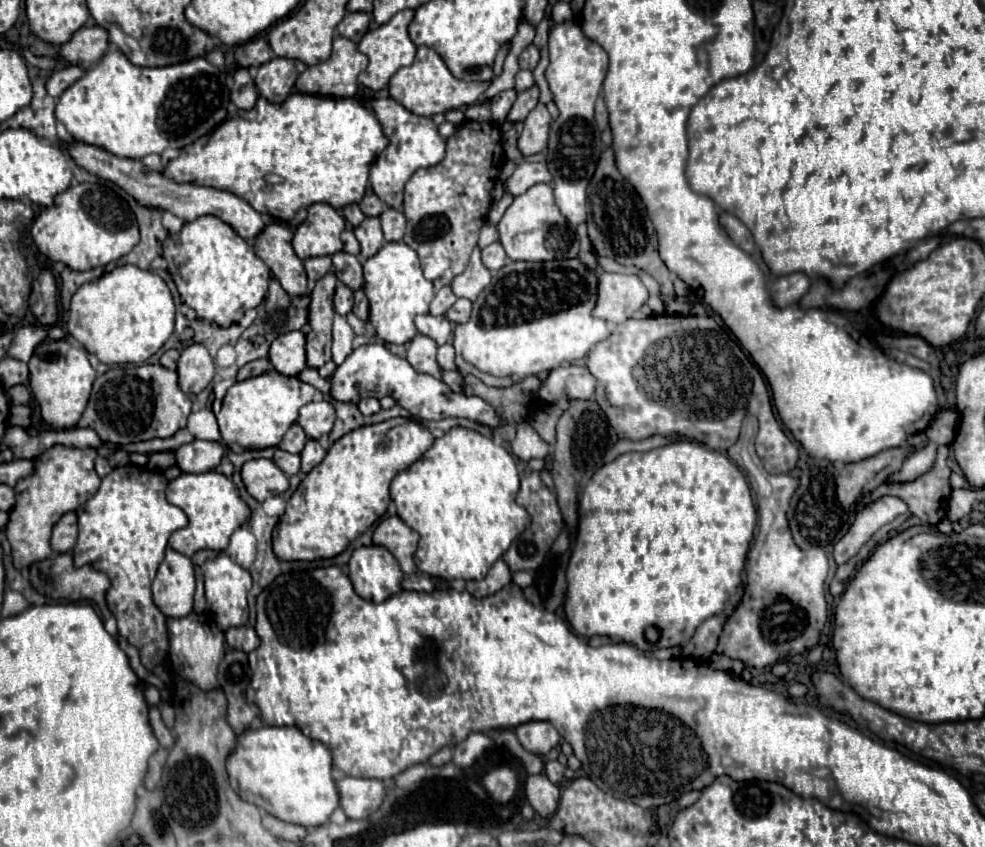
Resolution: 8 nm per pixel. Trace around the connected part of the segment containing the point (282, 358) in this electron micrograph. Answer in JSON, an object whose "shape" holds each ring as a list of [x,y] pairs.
{"shape":[[[295,330],[279,336],[269,350],[273,368],[285,376],[297,376],[307,366],[305,358],[305,332]]]}

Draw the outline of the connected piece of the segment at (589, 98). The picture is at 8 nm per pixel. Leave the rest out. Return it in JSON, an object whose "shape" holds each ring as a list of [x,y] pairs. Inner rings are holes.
{"shape":[[[573,20],[561,22],[549,30],[549,66],[545,78],[553,92],[553,100],[559,108],[559,118],[551,126],[547,166],[553,174],[555,202],[561,214],[567,218],[570,227],[576,227],[587,220],[587,196],[585,188],[595,172],[599,154],[603,150],[597,124],[593,118],[595,100],[601,92],[601,84],[607,74],[607,54],[605,50],[589,40],[581,26]],[[573,198],[573,200],[565,200]]]}

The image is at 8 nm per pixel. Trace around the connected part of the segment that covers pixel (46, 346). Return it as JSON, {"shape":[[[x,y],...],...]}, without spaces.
{"shape":[[[45,340],[35,348],[29,360],[29,372],[31,390],[41,406],[43,420],[59,430],[75,428],[87,406],[91,386],[95,380],[95,370],[87,360],[85,348],[69,340]]]}

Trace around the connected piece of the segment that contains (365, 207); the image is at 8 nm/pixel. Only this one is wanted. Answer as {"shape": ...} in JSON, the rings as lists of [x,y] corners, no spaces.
{"shape":[[[367,192],[363,196],[363,200],[359,202],[359,206],[361,206],[361,210],[363,210],[365,216],[379,216],[385,210],[385,204],[373,192]]]}

